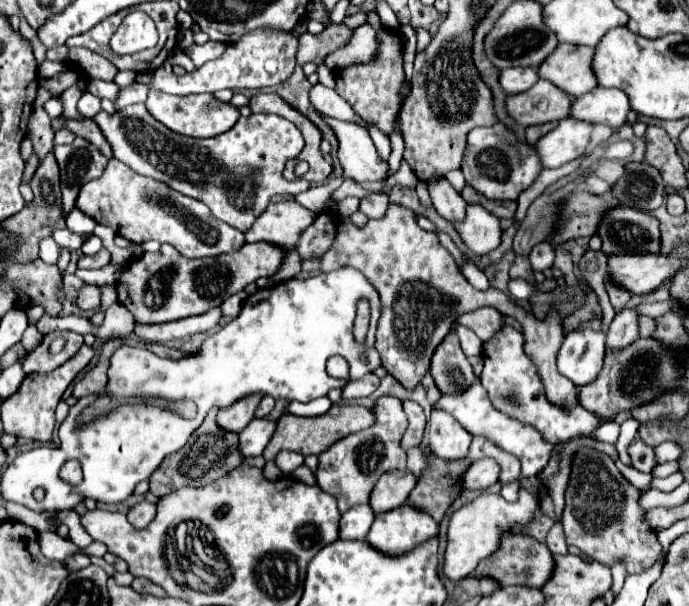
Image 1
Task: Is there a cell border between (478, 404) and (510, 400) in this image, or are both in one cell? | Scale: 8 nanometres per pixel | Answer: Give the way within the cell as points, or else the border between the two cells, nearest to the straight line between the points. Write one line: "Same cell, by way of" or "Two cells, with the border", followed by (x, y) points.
Two cells, with the border (479, 381), (485, 388), (485, 391), (487, 391), (492, 406), (496, 410), (503, 412), (511, 419), (519, 420), (522, 424), (533, 426), (537, 430)

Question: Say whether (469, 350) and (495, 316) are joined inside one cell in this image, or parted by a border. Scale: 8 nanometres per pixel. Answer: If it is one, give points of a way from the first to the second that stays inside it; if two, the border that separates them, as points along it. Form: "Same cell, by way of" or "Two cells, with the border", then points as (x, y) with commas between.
Two cells, with the border (456, 325), (462, 325), (473, 330), (476, 336), (483, 341)

